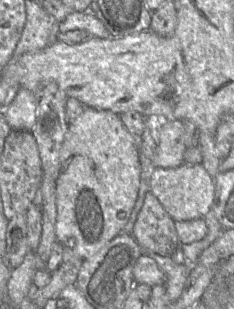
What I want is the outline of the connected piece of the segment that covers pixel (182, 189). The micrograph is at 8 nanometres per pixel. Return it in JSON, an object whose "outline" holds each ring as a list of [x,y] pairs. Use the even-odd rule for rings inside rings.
{"outline":[[[183,163],[176,168],[155,168],[148,186],[149,192],[155,196],[174,221],[204,218],[211,209],[215,193],[215,179],[202,164]]]}

